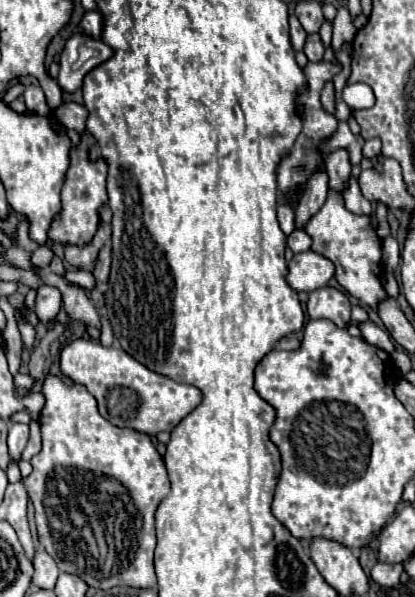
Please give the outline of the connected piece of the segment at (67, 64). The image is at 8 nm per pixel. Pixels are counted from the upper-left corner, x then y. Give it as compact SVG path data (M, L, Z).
M82 33L70 37L60 55L58 85L66 93L78 91L84 75L96 65L104 63L108 57L112 57L112 49L104 45L104 41L94 41Z

